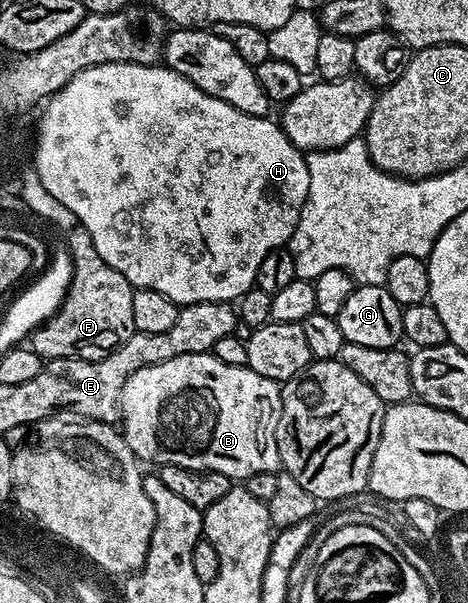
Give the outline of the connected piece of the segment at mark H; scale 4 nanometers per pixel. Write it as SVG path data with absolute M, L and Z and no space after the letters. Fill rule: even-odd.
M103 63L95 67L87 67L83 71L79 71L79 75L75 75L69 80L58 93L48 98L48 100L44 102L40 112L41 111L41 122L35 125L35 131L41 138L41 141L35 147L34 153L37 154L34 155L34 162L32 161L32 164L37 170L39 179L43 179L43 187L47 187L47 191L51 191L51 195L55 195L55 199L59 199L59 203L63 203L63 207L67 207L67 211L71 211L74 222L76 222L80 228L85 229L87 235L91 235L91 243L95 243L95 251L99 251L99 255L103 255L103 263L115 267L115 271L119 271L119 275L123 275L123 279L127 279L134 289L159 291L159 295L167 295L167 299L171 299L179 307L182 305L194 305L200 301L236 302L247 290L254 288L257 280L257 272L263 263L263 259L267 259L267 255L271 250L282 248L282 246L288 242L290 235L292 235L295 231L295 227L299 223L299 215L303 211L303 203L307 199L307 187L309 186L305 153L297 149L295 143L291 143L291 139L287 139L287 135L281 130L280 124L278 124L276 120L270 119L269 117L252 117L251 115L247 115L243 111L231 107L226 101L220 101L211 95L207 95L203 91L199 91L199 87L195 87L195 83L191 83L187 79L183 79L183 75L179 75L175 71L165 68L164 64L140 65L139 63Z

